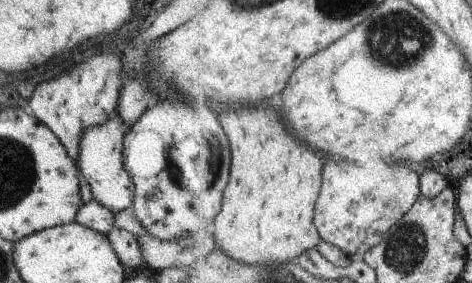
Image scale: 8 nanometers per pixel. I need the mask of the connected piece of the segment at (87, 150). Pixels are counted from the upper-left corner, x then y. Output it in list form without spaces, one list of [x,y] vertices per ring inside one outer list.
[[[116,110],[100,124],[89,126],[79,136],[77,150],[77,168],[88,183],[92,199],[115,214],[132,204],[134,186],[123,169],[122,139],[125,124],[116,114]]]

